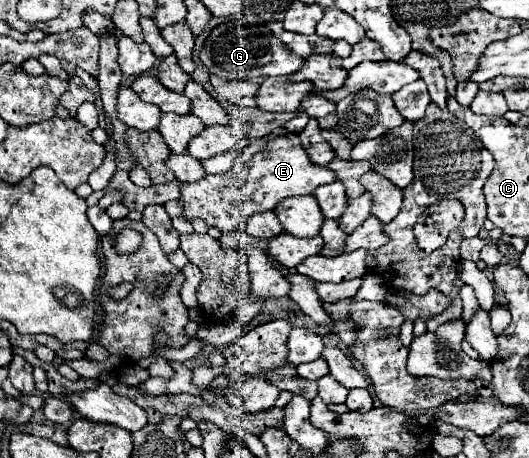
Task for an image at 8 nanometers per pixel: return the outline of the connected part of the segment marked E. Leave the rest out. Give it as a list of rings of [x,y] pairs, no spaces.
[[[293,133],[281,135],[287,139],[279,147],[279,137],[269,141],[269,145],[253,155],[253,159],[245,163],[235,163],[231,171],[223,175],[205,175],[201,181],[195,183],[183,183],[181,185],[181,201],[185,205],[183,217],[199,217],[207,225],[213,225],[217,229],[233,231],[237,229],[247,217],[263,211],[273,211],[279,201],[287,197],[299,197],[299,195],[311,195],[319,185],[333,183],[337,177],[327,167],[315,165],[309,157],[303,145],[297,141]]]

